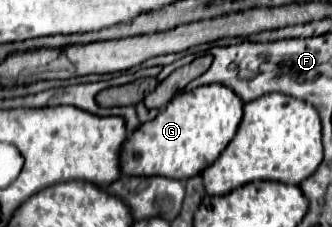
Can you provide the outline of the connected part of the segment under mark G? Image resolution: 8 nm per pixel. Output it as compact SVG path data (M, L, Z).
M209 84L191 92L181 92L151 122L147 122L147 126L141 126L135 132L131 132L131 136L127 138L127 148L121 150L121 172L127 176L165 176L175 180L187 180L191 176L197 176L207 166L211 166L217 160L217 156L225 150L225 146L231 142L241 122L241 114L241 98L237 98L237 94L233 94L229 88L221 84Z

